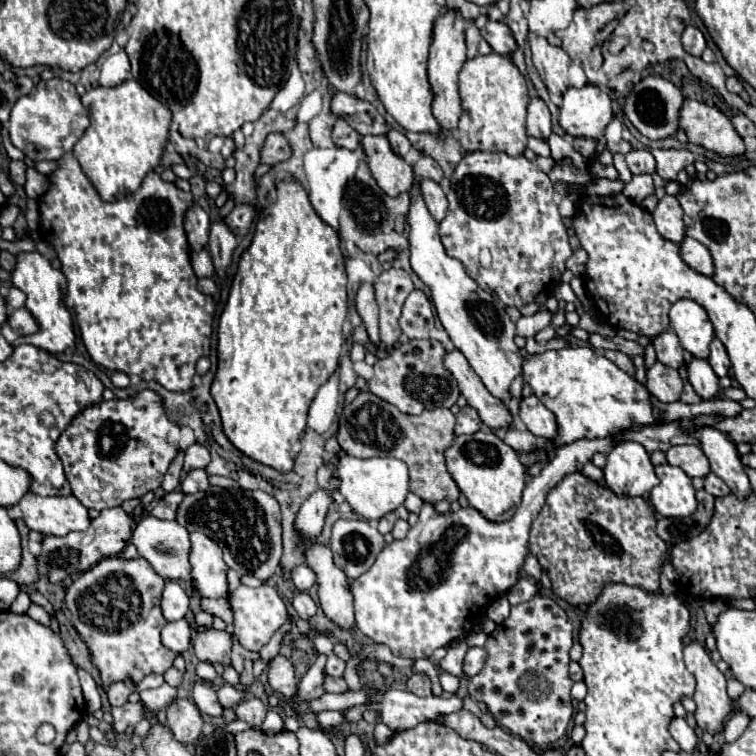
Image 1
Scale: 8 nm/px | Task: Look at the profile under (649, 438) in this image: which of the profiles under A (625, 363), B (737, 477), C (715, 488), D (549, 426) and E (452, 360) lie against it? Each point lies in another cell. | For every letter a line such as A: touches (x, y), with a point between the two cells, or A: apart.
A: apart
B: touches (695, 437)
C: apart
D: apart
E: apart

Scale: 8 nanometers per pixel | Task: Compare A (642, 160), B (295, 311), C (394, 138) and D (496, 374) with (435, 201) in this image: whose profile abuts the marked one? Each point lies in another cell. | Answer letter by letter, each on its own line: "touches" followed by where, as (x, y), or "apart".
A: apart
B: apart
C: apart
D: touches (426, 205)

